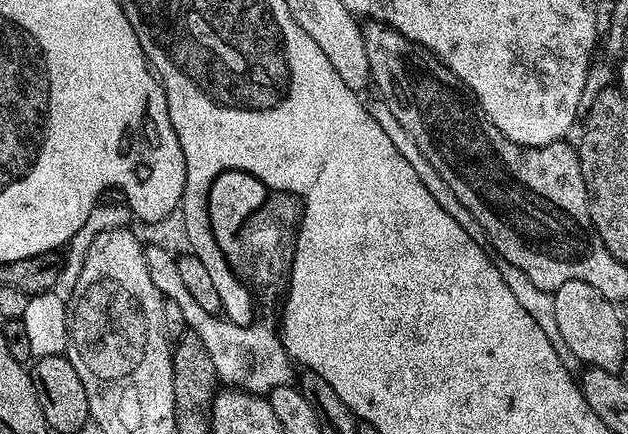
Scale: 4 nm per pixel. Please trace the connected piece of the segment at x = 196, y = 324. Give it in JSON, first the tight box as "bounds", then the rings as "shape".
{"bounds":[145,244,295,395],"shape":[[[147,244],[145,250],[148,275],[152,275],[152,283],[156,283],[156,287],[162,292],[165,300],[177,303],[180,311],[184,311],[187,330],[197,333],[200,343],[204,343],[204,347],[208,347],[208,355],[212,355],[212,364],[216,366],[216,375],[223,386],[243,393],[268,395],[276,387],[291,384],[293,377],[290,376],[293,375],[295,366],[292,364],[289,355],[286,354],[286,348],[278,349],[278,344],[282,342],[281,337],[274,341],[274,337],[270,337],[270,333],[258,333],[258,329],[255,329],[253,325],[241,325],[238,329],[234,329],[236,323],[227,321],[225,316],[204,311],[204,307],[199,307],[196,304],[196,299],[192,299],[188,287],[184,287],[184,283],[180,283],[180,271],[175,254],[170,254],[162,245]]]}

